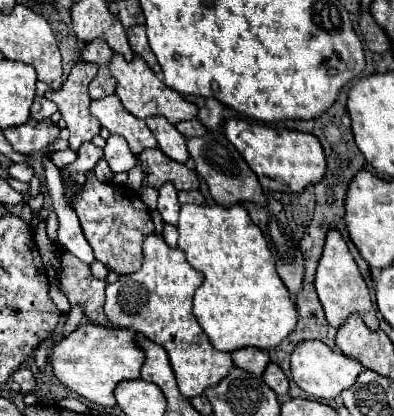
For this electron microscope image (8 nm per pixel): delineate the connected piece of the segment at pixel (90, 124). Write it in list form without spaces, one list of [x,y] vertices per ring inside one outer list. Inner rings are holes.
[[[81,60],[73,66],[71,74],[67,76],[65,84],[59,90],[45,94],[51,102],[59,106],[59,112],[71,132],[69,146],[73,150],[77,150],[83,142],[97,136],[101,130],[99,120],[95,120],[95,116],[91,116],[89,112],[91,98],[89,98],[87,86],[95,74],[97,74],[97,68],[91,62]]]

